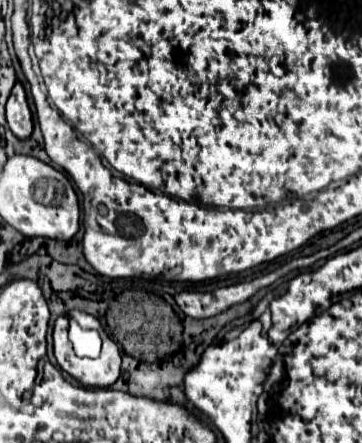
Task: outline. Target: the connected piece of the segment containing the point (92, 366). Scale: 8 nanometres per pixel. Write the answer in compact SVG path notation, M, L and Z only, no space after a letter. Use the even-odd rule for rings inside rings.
M70 312L70 314L64 314L64 316L58 316L56 318L56 324L54 324L54 354L56 354L56 360L60 364L62 370L66 370L70 376L74 376L78 382L82 382L84 386L94 386L94 388L108 388L112 386L118 378L121 376L121 363L122 356L120 348L116 342L112 342L108 338L108 334L104 332L100 320L96 316L90 316L86 312ZM70 320L78 320L78 324L82 328L96 328L102 336L102 352L96 360L90 360L90 358L78 358L74 354L74 348L72 348L72 342L68 338L68 326L70 326Z

